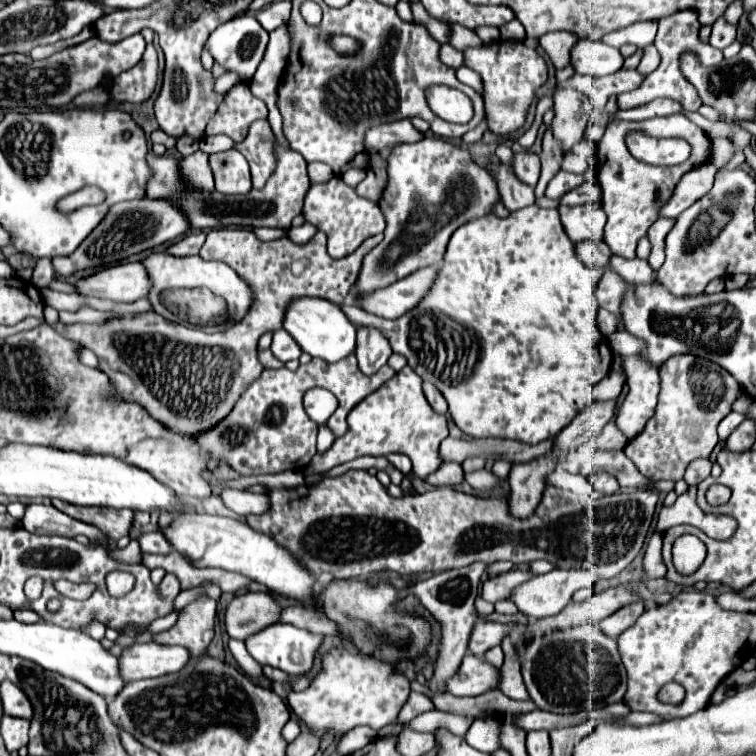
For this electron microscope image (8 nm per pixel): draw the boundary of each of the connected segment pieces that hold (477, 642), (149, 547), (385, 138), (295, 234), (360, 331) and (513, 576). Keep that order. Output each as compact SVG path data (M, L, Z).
M475 622L469 638L469 652L483 656L491 646L499 646L505 634L513 632L513 624L495 624L495 622Z
M145 532L137 538L137 542L141 546L141 552L145 554L169 554L171 552L171 546L163 538L161 532Z
M399 120L383 126L375 126L365 134L365 146L369 152L379 152L383 148L391 148L397 144L415 144L423 138L411 120Z
M303 224L303 226L299 226L299 228L289 228L289 232L287 232L287 236L295 242L295 244L305 244L305 242L309 242L313 236L317 234L317 230L315 230L315 226L311 226L311 224Z
M371 326L357 328L355 356L359 360L359 368L363 370L363 374L375 374L381 366L387 364L391 354L393 350L389 346L389 340L381 330Z
M509 570L505 574L493 576L483 584L481 596L487 602L497 602L497 600L507 600L511 596L511 590L519 586L519 582L525 582L527 578L533 578L529 570Z

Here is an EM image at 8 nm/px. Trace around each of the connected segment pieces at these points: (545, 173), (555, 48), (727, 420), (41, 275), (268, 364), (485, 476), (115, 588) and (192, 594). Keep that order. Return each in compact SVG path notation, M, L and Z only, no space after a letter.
M544 134L541 154L541 174L535 186L535 191L539 193L537 197L544 196L545 188L547 188L547 184L549 184L549 180L561 170L559 160L557 160L557 156L555 156L555 152L557 152L555 148L557 148L557 146L555 146L555 140L551 138L551 134Z
M549 32L539 38L541 48L547 52L549 60L553 62L555 70L569 66L569 50L575 46L577 36L571 32Z
M729 412L721 422L719 422L719 438L721 440L727 440L729 434L745 420L745 414L735 414L735 412Z
M41 258L41 260L37 260L37 268L35 268L35 272L33 272L31 282L33 282L37 288L45 288L53 278L55 278L55 276L53 276L51 258Z
M259 350L257 354L259 354L259 362L261 362L265 368L281 368L281 366L283 366L283 362L277 360L277 358L271 354L271 350Z
M475 470L475 472L467 472L465 474L465 480L477 488L477 490L483 490L483 488L495 488L497 486L497 478L487 472L487 470Z
M111 572L107 574L107 588L111 596L123 596L125 592L131 590L133 586L133 578L129 572Z
M193 588L193 590L185 590L185 592L181 592L177 598L175 598L175 606L173 606L173 610L181 610L185 604L189 604L189 602L193 602L195 598L197 598L197 594L199 594L199 590L197 588Z

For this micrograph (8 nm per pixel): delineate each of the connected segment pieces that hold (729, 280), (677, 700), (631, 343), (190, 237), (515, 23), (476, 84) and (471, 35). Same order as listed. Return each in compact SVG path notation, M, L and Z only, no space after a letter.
M736 274L725 278L725 285L727 290L740 289L746 286L749 281L747 274Z
M667 684L661 692L659 692L659 700L667 702L667 704L681 704L685 698L685 692L681 690L679 684Z
M619 330L615 334L609 336L609 344L611 348L617 352L617 354L623 354L623 356L631 356L631 354L639 354L641 348L643 348L643 342L639 342L635 336Z
M193 232L193 234L187 234L185 238L181 238L179 242L171 244L167 248L169 254L173 256L191 256L191 254L199 254L199 248L203 246L205 242L205 234L203 232Z
M516 18L501 26L499 30L502 40L523 41L526 38L524 27Z
M461 66L461 68L457 68L457 78L459 78L463 84L475 88L475 90L483 96L483 82L481 82L481 76L479 76L475 70L471 70L471 68L467 68L467 66Z
M451 24L451 28L453 28L453 32L451 32L451 46L453 48L457 48L457 50L461 50L463 52L463 48L467 50L467 48L481 48L481 46L485 46L485 42L473 32L473 30L469 30L469 28L465 28L465 26L459 26L459 24Z

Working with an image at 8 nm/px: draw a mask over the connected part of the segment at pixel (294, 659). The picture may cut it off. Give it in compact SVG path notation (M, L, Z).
M275 622L263 630L259 630L257 634L251 634L247 640L245 640L245 646L247 646L247 652L261 664L269 664L273 668L279 668L287 674L303 674L303 672L309 672L311 666L313 666L313 656L321 644L323 636L317 636L317 634L311 634L307 630L301 630L301 628L295 628L291 624L281 624L281 622Z

